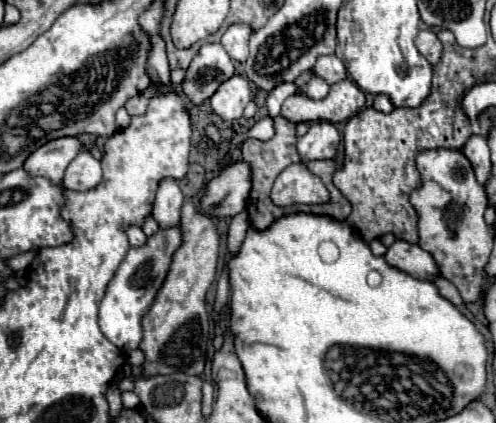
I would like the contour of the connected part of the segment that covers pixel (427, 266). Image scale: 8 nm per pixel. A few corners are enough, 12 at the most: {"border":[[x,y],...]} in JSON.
{"border":[[396,239],[384,257],[418,279],[440,277],[430,253]]}

